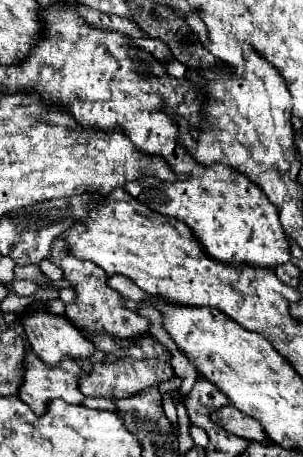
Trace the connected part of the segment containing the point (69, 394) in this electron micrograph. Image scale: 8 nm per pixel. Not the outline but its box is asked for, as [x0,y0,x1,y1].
[18,351,84,415]

